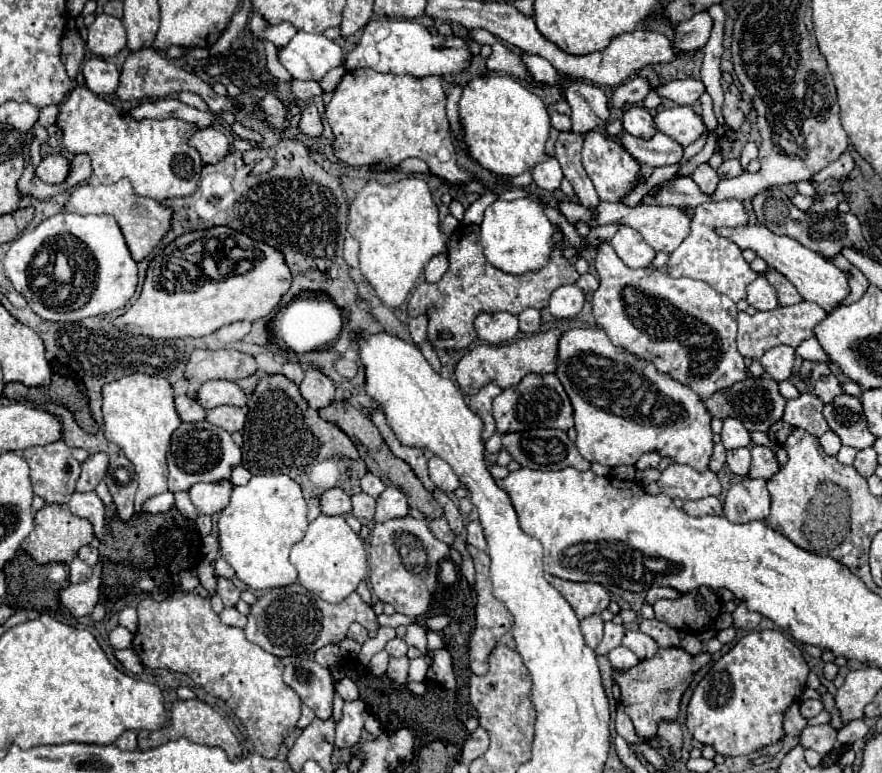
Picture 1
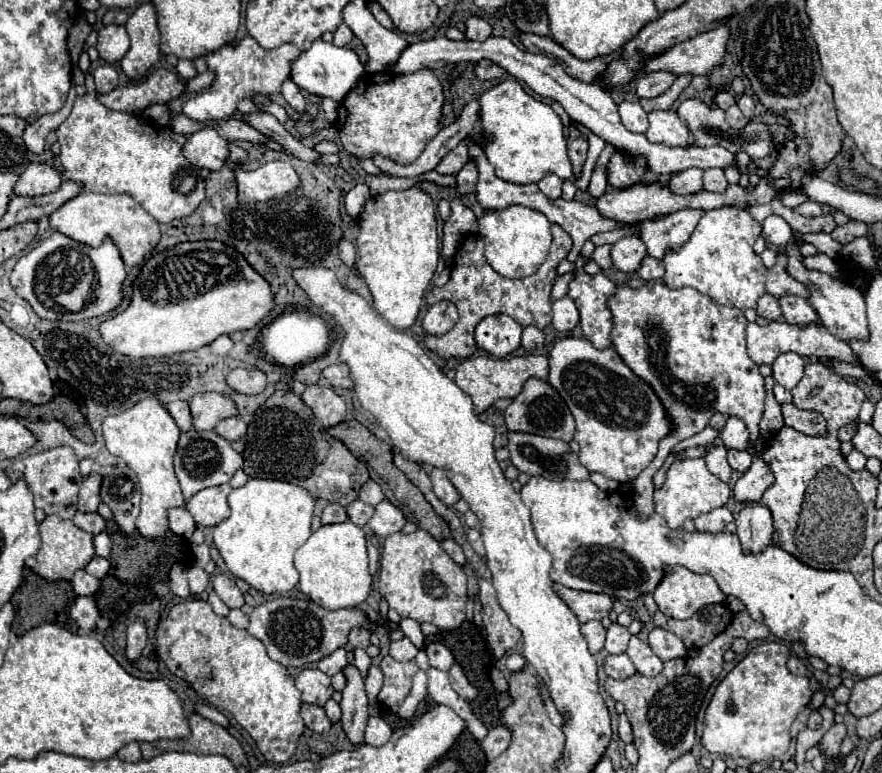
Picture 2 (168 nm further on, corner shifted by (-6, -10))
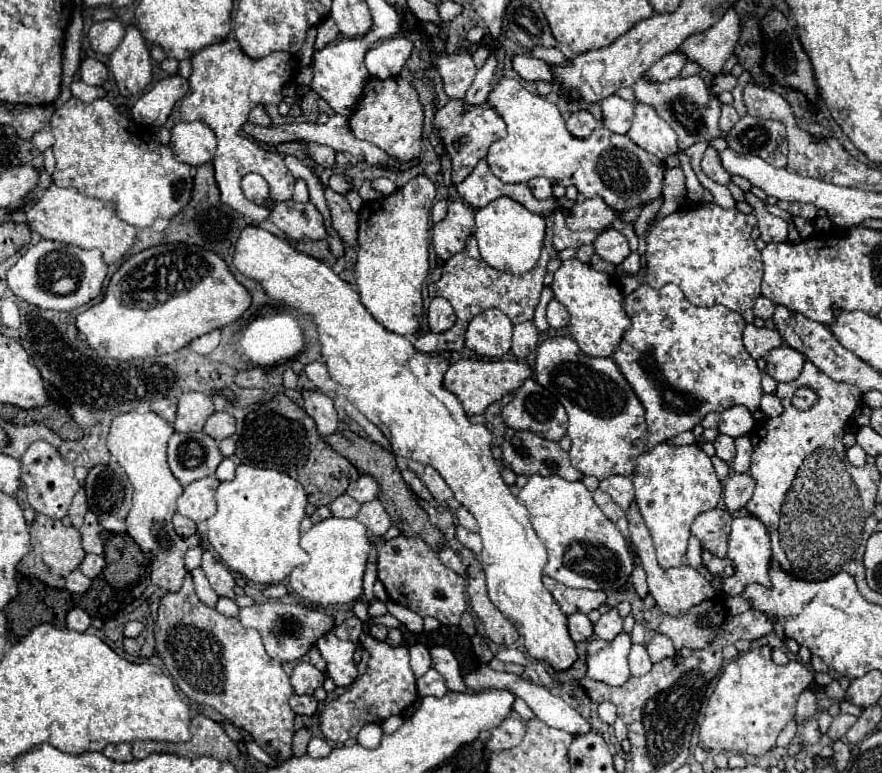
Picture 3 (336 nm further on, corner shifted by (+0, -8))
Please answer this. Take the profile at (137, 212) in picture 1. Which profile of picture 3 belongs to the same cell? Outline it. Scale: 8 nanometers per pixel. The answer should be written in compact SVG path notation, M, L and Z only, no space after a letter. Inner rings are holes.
M51 184L45 194L25 210L25 216L29 228L35 230L41 238L73 244L85 250L97 248L103 252L103 260L107 264L121 260L125 252L135 244L135 228L115 216L115 206L111 202L87 198L75 188L59 188Z

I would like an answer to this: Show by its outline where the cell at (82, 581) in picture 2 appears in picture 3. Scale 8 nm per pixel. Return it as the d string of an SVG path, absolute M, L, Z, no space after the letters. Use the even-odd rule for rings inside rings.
M73 570L73 572L67 576L65 588L67 588L69 592L85 592L89 586L91 586L91 580L89 580L87 576L83 576L79 570Z

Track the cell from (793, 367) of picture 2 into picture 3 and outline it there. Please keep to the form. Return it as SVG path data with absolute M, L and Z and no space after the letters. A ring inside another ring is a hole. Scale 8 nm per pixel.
M785 344L779 348L773 348L765 356L765 360L767 360L767 372L771 374L771 378L775 382L791 382L791 380L799 378L801 368L805 364L803 354Z

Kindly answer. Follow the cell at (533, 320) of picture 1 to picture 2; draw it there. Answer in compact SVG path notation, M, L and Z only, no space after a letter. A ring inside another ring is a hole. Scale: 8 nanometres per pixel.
M525 326L523 328L523 338L521 338L521 346L525 350L533 350L537 346L541 346L545 340L545 334L537 328L537 326Z

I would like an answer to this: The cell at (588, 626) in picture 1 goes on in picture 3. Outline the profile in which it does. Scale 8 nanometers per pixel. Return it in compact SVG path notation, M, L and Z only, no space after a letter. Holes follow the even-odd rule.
M569 614L567 628L569 628L569 634L575 642L581 642L593 634L593 624L585 614Z

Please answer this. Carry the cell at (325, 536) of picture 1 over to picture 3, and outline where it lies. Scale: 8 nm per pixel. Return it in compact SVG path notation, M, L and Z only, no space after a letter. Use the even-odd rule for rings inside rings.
M327 518L301 536L301 548L309 554L305 566L297 566L289 574L291 588L315 604L347 604L361 596L363 572L371 550L367 530L355 518Z

